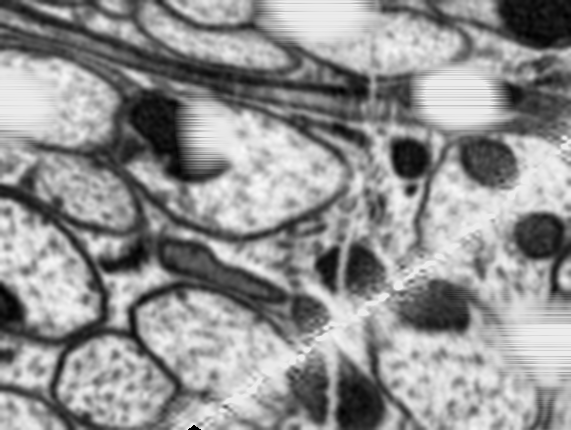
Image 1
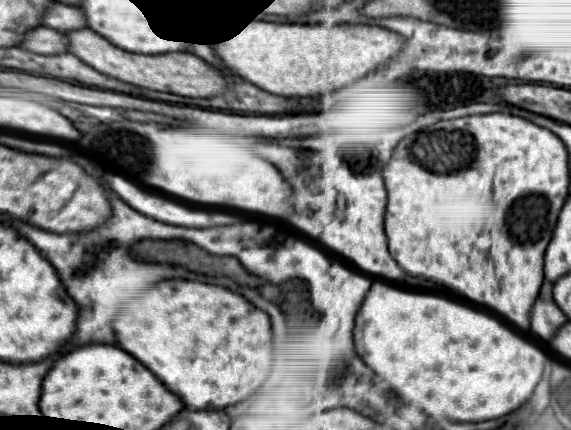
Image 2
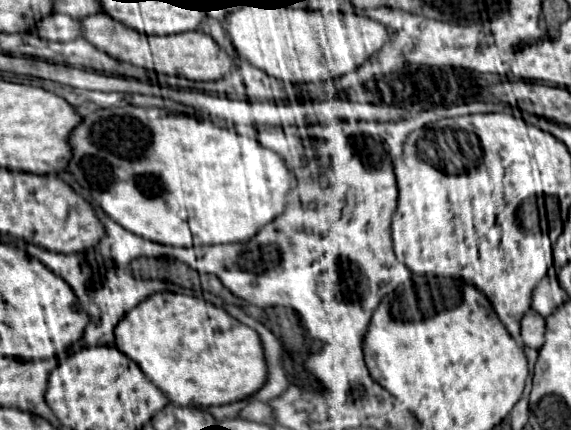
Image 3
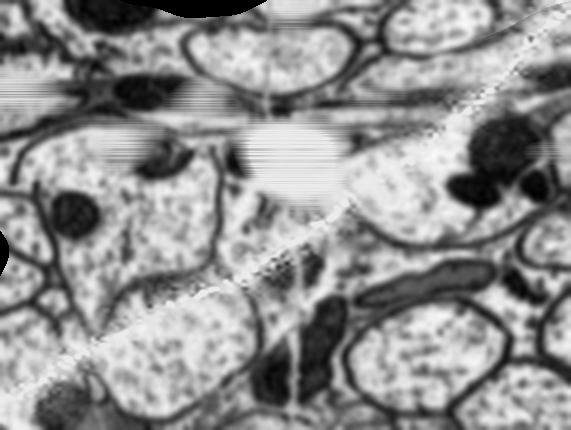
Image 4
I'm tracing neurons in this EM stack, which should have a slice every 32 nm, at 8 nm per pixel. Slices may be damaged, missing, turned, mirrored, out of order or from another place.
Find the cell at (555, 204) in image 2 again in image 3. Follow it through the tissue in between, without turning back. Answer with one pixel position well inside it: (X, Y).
(485, 194)

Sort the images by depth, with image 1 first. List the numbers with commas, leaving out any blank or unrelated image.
1, 4, 2, 3

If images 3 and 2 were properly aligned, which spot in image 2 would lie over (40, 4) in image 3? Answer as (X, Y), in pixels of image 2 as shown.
(23, 16)

